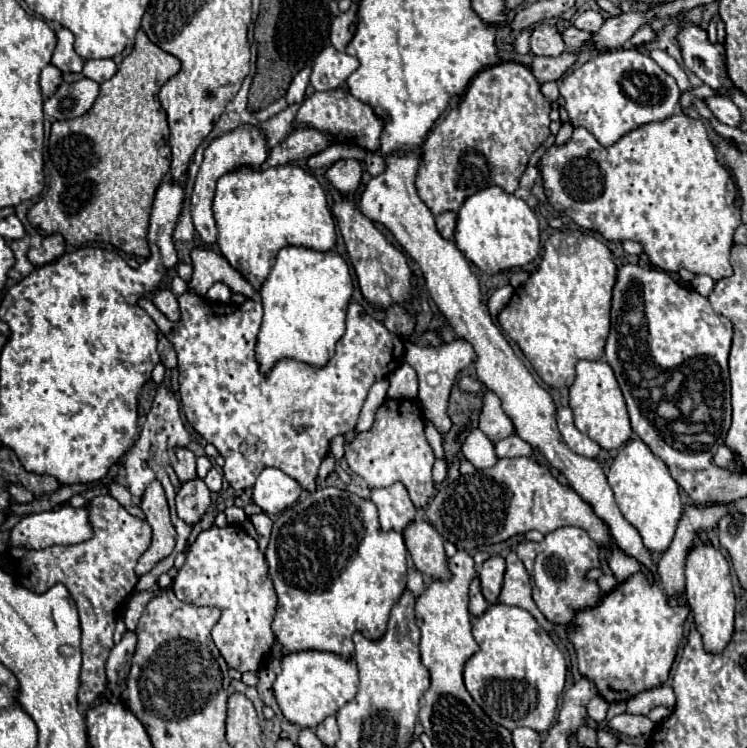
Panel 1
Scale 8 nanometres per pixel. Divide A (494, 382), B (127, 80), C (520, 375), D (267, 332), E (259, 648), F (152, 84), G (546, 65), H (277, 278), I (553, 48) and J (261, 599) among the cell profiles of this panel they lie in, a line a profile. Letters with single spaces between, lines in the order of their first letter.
A C
B F
D H
E J
G
I

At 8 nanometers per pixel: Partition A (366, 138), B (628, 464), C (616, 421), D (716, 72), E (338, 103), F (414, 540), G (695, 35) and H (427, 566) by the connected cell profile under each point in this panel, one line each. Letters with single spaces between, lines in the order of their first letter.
A E
B
C
D G
F H

